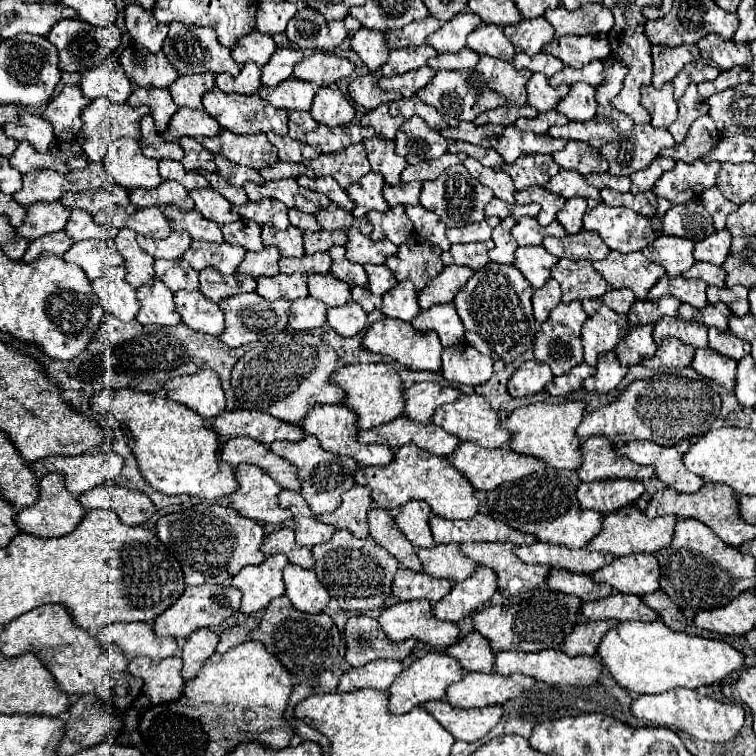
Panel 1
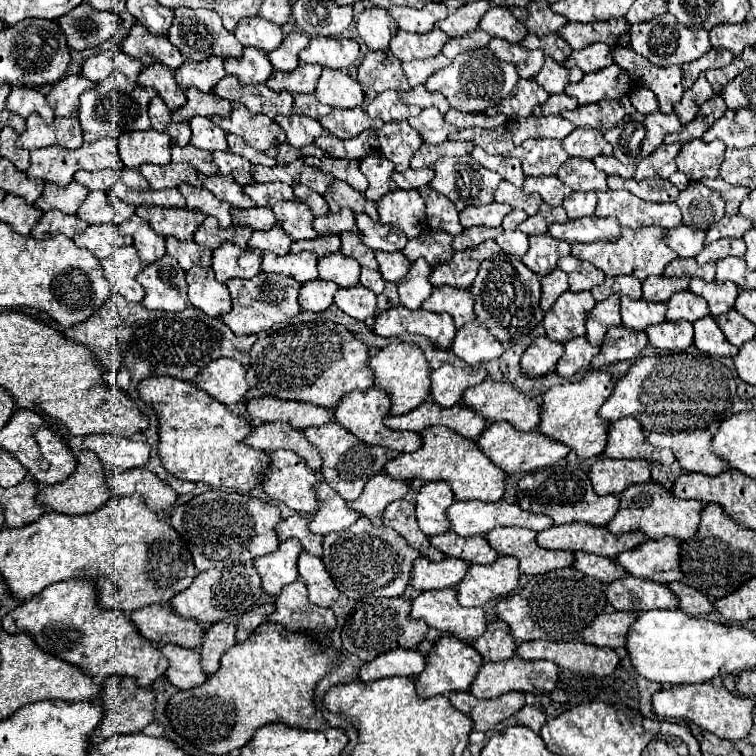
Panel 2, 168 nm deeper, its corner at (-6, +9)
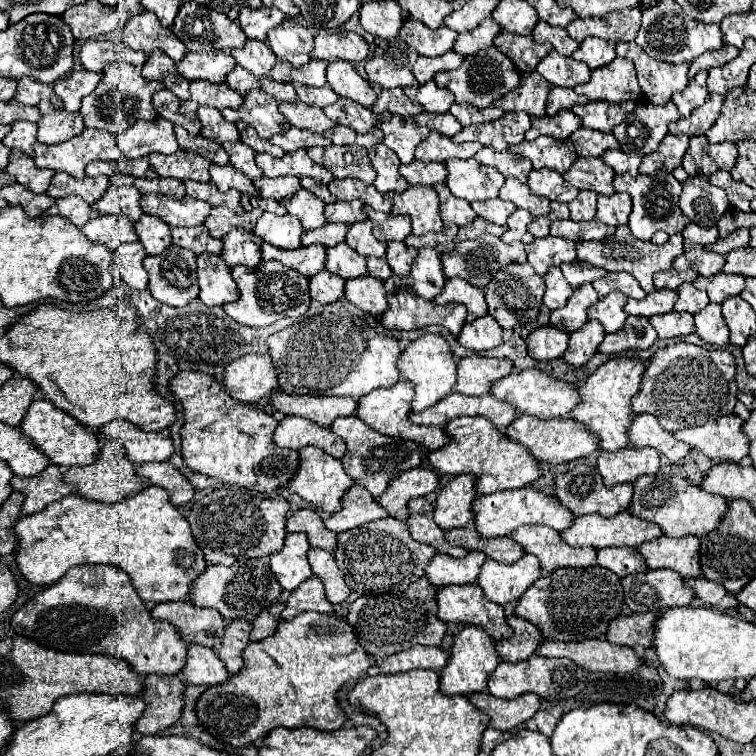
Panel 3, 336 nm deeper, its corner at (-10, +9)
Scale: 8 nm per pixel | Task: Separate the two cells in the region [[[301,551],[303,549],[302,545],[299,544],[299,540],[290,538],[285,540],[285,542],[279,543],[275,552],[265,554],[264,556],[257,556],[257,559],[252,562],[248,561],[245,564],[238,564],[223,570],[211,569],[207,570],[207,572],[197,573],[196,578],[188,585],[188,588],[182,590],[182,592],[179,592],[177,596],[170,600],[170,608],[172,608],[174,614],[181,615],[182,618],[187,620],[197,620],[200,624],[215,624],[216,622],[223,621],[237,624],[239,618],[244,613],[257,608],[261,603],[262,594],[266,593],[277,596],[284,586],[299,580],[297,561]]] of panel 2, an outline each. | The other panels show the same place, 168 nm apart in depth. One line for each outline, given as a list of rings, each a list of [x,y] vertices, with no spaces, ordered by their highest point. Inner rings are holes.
[[[290,538],[279,543],[275,552],[257,556],[257,559],[252,561],[260,575],[262,590],[266,594],[277,596],[284,586],[299,580],[297,561],[301,551],[303,549],[299,540]]]
[[[251,561],[227,569],[211,569],[197,573],[186,590],[179,592],[170,600],[169,605],[174,614],[187,620],[197,620],[200,624],[215,624],[230,621],[237,624],[244,613],[252,611],[261,603],[262,594],[260,575]]]

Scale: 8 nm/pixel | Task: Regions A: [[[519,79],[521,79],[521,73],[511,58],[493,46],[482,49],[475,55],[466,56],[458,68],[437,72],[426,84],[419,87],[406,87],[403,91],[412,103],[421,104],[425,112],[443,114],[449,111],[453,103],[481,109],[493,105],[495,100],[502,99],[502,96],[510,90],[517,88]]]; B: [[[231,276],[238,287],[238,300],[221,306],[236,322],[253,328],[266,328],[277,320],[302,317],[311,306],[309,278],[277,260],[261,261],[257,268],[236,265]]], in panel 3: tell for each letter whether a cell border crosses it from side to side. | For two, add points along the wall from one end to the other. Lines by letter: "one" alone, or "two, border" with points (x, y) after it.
A: two, border (433, 79), (438, 85), (445, 87), (449, 91), (453, 96), (454, 102)
B: one

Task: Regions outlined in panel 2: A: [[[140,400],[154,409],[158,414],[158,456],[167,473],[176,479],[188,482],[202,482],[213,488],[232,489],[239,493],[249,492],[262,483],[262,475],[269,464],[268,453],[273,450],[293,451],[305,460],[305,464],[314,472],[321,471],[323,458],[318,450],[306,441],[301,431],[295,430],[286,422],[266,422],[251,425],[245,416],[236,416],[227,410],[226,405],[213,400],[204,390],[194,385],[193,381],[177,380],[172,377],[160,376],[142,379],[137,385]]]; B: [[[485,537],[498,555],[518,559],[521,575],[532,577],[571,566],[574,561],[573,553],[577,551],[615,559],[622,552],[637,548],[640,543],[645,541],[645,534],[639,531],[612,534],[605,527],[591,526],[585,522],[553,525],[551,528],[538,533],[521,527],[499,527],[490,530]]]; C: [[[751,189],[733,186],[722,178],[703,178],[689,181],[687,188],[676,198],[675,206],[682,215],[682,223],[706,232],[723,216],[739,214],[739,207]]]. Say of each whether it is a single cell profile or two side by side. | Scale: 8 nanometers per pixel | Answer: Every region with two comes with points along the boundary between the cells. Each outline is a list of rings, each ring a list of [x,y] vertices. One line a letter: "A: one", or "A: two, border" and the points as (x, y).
A: two, border (254, 426), (242, 441), (250, 447), (267, 453)
B: two, border (537, 533), (535, 535), (536, 542), (542, 547), (555, 550), (566, 549), (572, 553)
C: two, border (700, 182), (716, 191), (724, 200), (725, 214)

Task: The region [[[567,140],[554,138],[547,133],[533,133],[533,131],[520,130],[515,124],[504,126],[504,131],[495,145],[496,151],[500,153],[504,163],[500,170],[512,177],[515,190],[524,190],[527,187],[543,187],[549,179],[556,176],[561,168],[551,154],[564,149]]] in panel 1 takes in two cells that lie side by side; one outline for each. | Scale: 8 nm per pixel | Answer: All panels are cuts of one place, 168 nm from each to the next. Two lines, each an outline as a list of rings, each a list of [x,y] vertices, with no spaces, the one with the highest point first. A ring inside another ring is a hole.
[[[515,124],[504,126],[504,131],[495,145],[505,163],[512,163],[522,155],[554,154],[564,149],[567,140],[554,138],[547,133],[520,130]]]
[[[551,154],[522,155],[512,163],[503,163],[501,169],[512,177],[515,190],[543,187],[561,168]]]

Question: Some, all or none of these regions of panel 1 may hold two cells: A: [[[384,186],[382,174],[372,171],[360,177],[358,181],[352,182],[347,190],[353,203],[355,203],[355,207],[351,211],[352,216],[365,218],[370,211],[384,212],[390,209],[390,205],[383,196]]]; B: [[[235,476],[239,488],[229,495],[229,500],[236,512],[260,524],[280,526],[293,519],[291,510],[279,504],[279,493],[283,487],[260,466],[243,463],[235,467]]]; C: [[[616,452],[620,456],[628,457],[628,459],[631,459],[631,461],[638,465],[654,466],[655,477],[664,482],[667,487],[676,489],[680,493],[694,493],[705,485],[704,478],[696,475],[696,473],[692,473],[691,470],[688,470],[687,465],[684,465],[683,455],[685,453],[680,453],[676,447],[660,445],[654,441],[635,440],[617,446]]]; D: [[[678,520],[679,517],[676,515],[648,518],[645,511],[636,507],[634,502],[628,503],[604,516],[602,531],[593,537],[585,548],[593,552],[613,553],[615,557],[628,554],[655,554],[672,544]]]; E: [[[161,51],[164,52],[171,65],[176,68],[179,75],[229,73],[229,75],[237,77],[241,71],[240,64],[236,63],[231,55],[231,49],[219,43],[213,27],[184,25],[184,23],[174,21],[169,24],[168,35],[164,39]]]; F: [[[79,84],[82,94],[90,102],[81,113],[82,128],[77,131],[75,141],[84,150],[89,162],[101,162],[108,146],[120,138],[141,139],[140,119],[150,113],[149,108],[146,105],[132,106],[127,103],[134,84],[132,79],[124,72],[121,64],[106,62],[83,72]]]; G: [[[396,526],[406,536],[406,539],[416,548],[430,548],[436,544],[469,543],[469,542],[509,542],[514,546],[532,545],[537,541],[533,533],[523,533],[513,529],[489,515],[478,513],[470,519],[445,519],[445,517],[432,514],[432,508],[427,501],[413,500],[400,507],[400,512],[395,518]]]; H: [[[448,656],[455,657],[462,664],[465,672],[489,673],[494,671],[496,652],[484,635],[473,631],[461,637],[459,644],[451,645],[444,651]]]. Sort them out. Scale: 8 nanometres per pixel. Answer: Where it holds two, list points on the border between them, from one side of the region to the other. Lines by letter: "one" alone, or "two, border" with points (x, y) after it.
A: one
B: one
C: one
D: one
E: one
F: two, border (90, 101), (93, 98), (104, 96), (115, 102), (126, 102)
G: two, border (433, 514), (429, 517), (428, 523), (432, 538), (437, 543)
H: one

